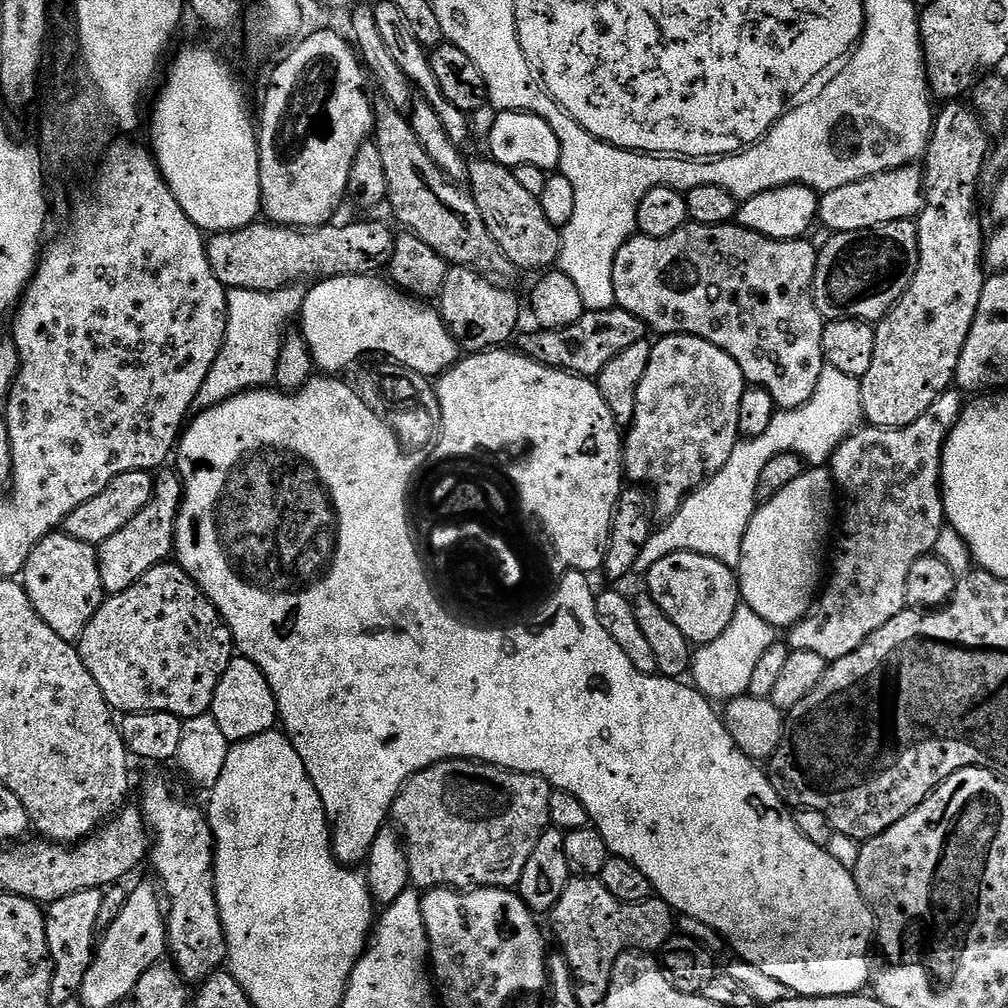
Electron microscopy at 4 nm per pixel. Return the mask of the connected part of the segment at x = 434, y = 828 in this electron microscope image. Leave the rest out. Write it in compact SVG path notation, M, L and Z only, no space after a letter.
M440 760L421 772L415 772L398 794L390 813L390 820L400 833L404 841L404 849L408 855L410 878L417 889L455 888L457 890L471 890L474 888L506 888L515 889L522 878L522 870L526 870L534 846L538 846L538 838L550 826L550 794L554 791L552 785L546 783L542 777L529 772L512 772L508 768L497 768L494 764L482 764L479 760Z

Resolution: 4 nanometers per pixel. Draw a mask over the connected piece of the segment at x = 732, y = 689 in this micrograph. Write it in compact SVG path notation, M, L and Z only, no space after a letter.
M747 606L736 608L734 618L730 618L730 626L726 626L726 630L722 630L722 634L714 638L714 642L699 645L695 649L690 665L691 683L713 702L727 702L745 695L755 666L762 659L762 653L777 643L777 640L777 629L758 618L754 610Z

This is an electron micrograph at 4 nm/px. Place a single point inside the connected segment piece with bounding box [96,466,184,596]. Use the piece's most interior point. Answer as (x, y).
(149, 539)

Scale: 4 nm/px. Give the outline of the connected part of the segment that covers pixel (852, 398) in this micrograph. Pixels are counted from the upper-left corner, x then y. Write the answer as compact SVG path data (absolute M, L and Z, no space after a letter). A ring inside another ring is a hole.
M825 367L822 370L822 378L818 378L818 386L814 386L814 394L810 394L810 402L806 402L800 408L785 408L777 411L776 417L770 422L770 427L764 433L758 434L758 438L744 438L734 446L730 458L726 458L726 466L718 470L700 488L696 488L682 502L682 506L672 515L671 520L663 525L664 529L653 531L649 536L646 546L642 546L642 554L638 554L638 562L634 562L632 572L646 574L654 566L654 562L662 562L675 552L697 552L703 556L709 556L715 560L721 560L729 566L739 565L742 554L742 542L748 529L748 523L752 513L758 507L756 491L758 490L758 474L770 458L778 454L792 452L795 456L801 456L805 462L812 466L824 466L831 461L836 447L847 437L852 435L865 423L862 410L862 390L859 380L850 378L850 374L842 374L842 370L834 370Z

